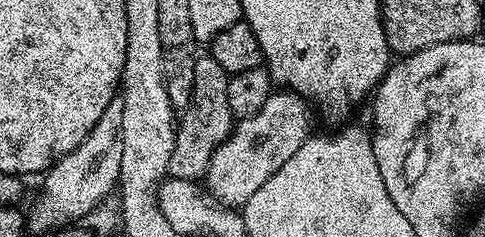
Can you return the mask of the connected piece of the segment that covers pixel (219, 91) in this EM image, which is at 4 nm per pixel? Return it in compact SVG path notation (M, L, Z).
M210 56L196 57L193 68L193 96L189 109L182 113L175 131L175 143L169 160L170 177L202 179L206 175L213 152L230 136L233 115L227 95L228 77L225 68L221 68L217 60Z

